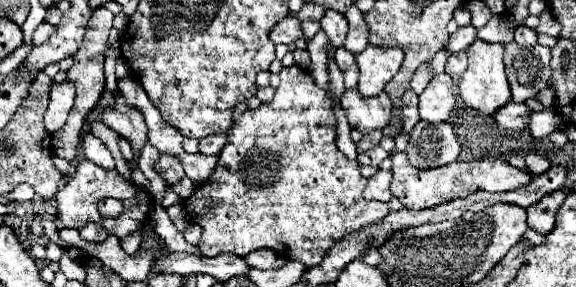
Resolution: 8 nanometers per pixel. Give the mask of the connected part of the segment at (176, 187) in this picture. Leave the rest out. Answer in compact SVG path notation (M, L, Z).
M182 177L178 183L172 185L172 191L174 191L182 201L186 201L186 199L190 197L190 193L194 191L194 187L196 187L196 185L194 185L188 177Z

